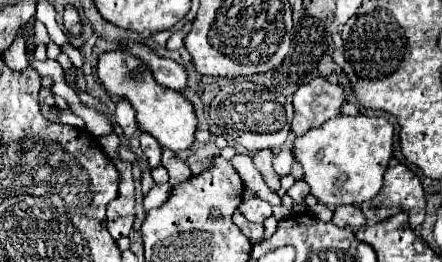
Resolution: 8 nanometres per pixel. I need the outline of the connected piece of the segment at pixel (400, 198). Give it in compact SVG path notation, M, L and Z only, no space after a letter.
M405 164L391 166L385 172L385 182L379 194L369 202L363 202L359 208L371 224L403 210L409 214L409 224L417 228L425 218L425 194L421 180Z

